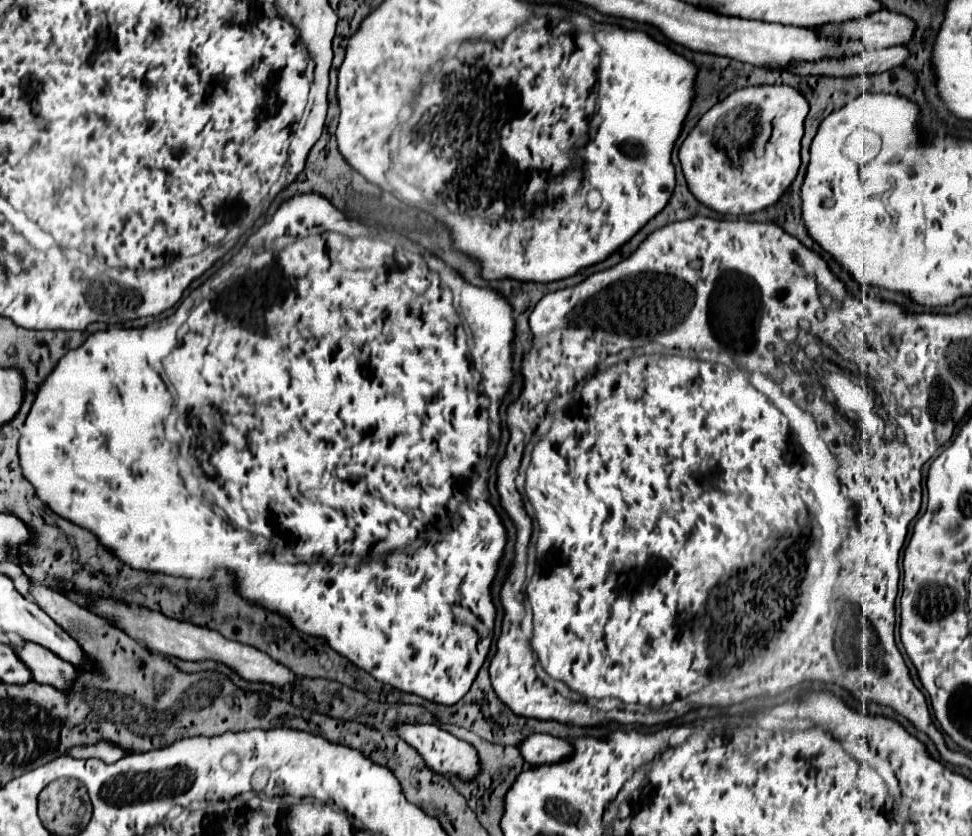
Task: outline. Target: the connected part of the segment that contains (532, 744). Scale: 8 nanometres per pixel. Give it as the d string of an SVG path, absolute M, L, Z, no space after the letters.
M535 734L523 740L519 750L523 752L523 758L529 764L541 766L541 764L557 764L567 760L573 752L573 746L563 738L555 738L549 734Z

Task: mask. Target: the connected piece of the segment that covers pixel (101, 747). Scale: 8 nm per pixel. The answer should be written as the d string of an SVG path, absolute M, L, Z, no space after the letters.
M99 742L95 746L91 746L91 748L71 748L71 752L67 752L67 754L73 756L73 758L99 758L99 760L103 760L107 764L117 762L119 758L127 756L127 752L123 752L119 746L107 744L107 742Z

